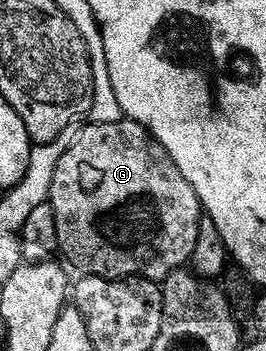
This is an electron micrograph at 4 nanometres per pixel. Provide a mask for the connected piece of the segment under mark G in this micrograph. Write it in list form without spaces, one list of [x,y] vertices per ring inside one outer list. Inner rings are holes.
[[[121,120],[119,122],[89,121],[87,125],[79,127],[81,130],[77,132],[76,139],[73,137],[69,141],[66,152],[62,152],[62,156],[52,173],[52,183],[50,184],[47,202],[52,206],[54,212],[59,253],[64,253],[77,266],[77,271],[86,274],[102,274],[105,278],[139,276],[141,278],[162,280],[169,272],[181,269],[191,259],[194,240],[198,240],[200,219],[202,217],[202,207],[198,196],[194,192],[194,188],[190,188],[186,176],[182,176],[182,172],[178,172],[178,168],[174,164],[174,160],[170,160],[166,148],[162,148],[162,144],[158,144],[158,140],[149,134],[145,126],[140,126],[131,120]]]

